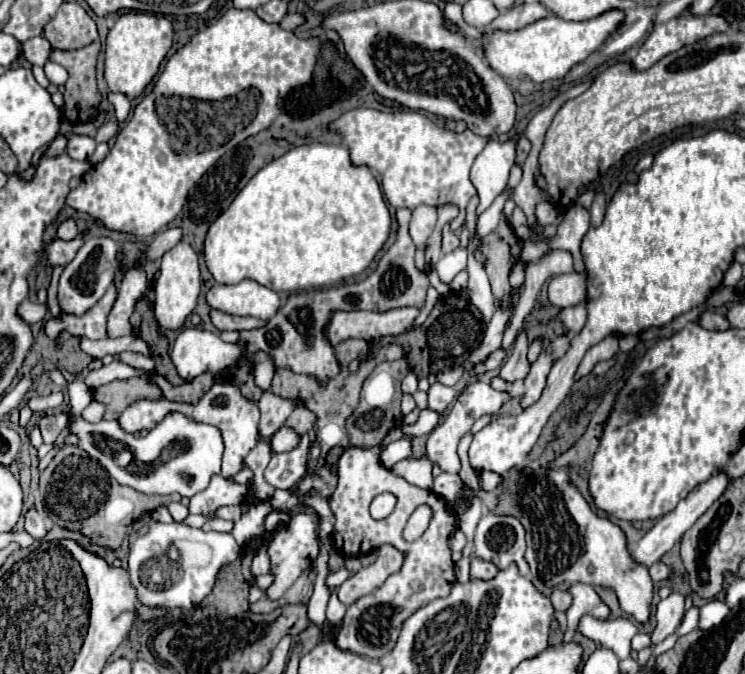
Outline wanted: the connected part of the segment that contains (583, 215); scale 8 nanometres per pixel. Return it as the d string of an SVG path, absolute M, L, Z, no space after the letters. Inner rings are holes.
M574 205L566 211L566 217L558 225L558 233L556 233L554 241L550 241L552 249L564 249L564 251L572 253L576 273L586 271L582 255L580 255L580 241L586 235L588 227L590 227L590 213L584 207Z

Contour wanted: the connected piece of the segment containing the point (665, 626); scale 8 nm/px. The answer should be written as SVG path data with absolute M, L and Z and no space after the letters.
M672 593L670 597L662 599L656 611L656 627L652 633L652 643L658 645L662 639L672 635L680 627L682 615L684 615L684 595Z

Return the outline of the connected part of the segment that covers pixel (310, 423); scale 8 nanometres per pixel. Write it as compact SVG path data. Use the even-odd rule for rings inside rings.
M302 403L296 405L294 411L292 411L292 415L286 419L286 425L292 427L292 429L294 429L296 433L300 433L300 435L308 433L308 431L314 427L314 423L316 423L314 413L312 413L310 409L306 409Z

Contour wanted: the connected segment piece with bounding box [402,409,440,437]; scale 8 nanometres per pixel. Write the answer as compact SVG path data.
M424 409L420 413L418 423L414 423L414 425L402 425L402 431L408 433L408 435L414 435L414 437L422 437L422 435L428 435L438 425L438 419L440 419L440 413Z

